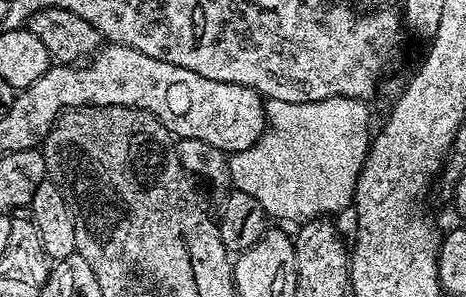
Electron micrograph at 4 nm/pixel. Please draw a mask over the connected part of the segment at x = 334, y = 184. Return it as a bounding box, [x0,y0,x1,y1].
[228,97,370,224]

